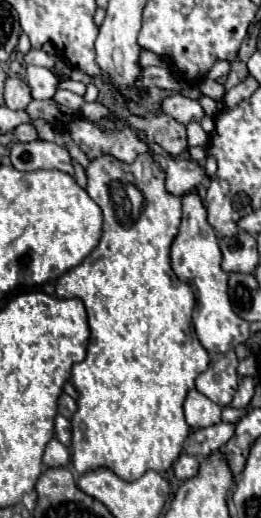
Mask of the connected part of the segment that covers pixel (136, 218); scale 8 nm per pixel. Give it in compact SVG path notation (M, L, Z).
M143 152L139 154L131 164L117 160L111 154L103 154L99 158L93 158L89 162L89 166L85 168L87 174L87 194L99 204L99 208L103 210L103 236L99 246L75 268L67 270L59 280L57 280L57 298L81 298L87 310L87 318L89 318L89 330L91 330L91 338L89 338L89 346L87 346L87 356L83 362L73 366L73 384L79 390L79 398L77 398L77 412L71 418L71 426L73 426L73 466L79 474L91 470L91 468L99 468L99 466L107 466L111 468L117 476L123 476L125 480L135 480L139 476L143 476L143 472L147 470L155 470L159 474L163 474L165 470L169 470L173 466L173 462L179 458L185 440L189 436L189 426L183 418L183 402L189 390L195 388L195 378L207 370L209 364L209 354L207 350L201 346L197 334L195 334L195 326L193 326L193 308L195 308L195 296L193 290L189 288L189 284L181 282L175 272L171 270L169 264L169 246L171 240L175 238L179 220L181 220L181 198L175 194L169 194L165 188L165 170L157 164L155 156L151 152Z

